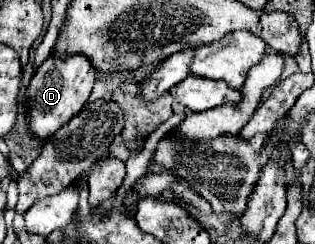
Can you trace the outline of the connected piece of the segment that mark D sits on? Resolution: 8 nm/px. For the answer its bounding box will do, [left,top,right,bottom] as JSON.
[25,54,97,140]

